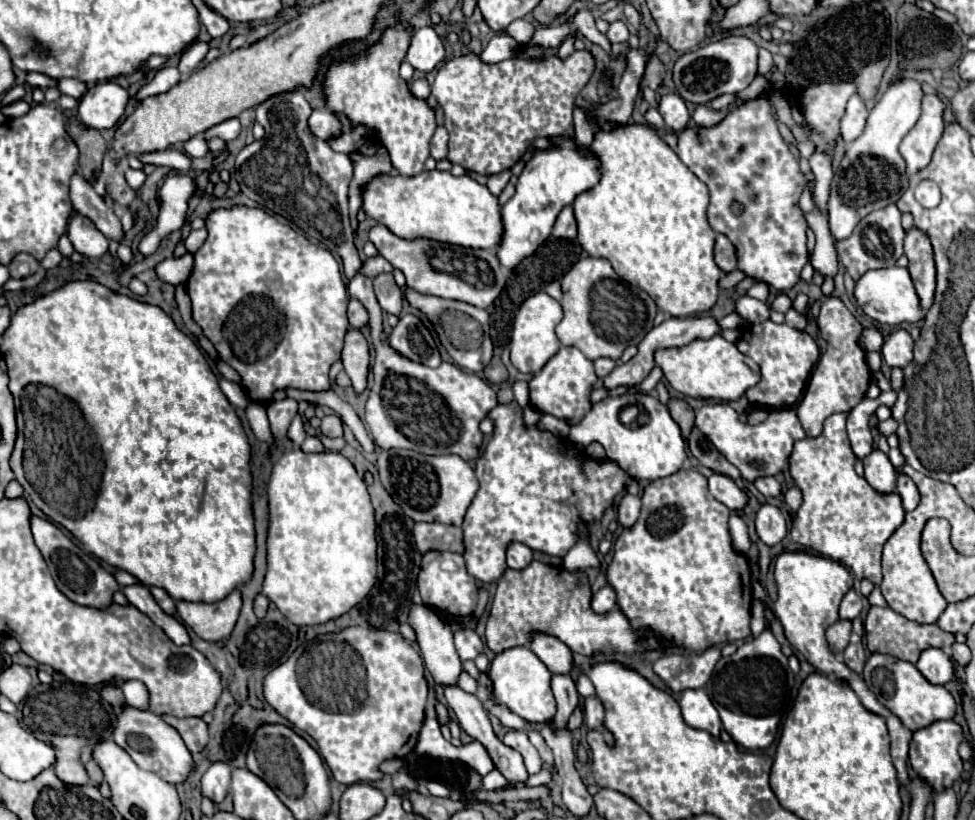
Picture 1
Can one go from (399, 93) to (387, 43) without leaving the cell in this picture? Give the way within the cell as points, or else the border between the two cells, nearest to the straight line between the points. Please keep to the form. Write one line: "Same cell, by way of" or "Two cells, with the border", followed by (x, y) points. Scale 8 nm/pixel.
Same cell, by way of (377, 71)

